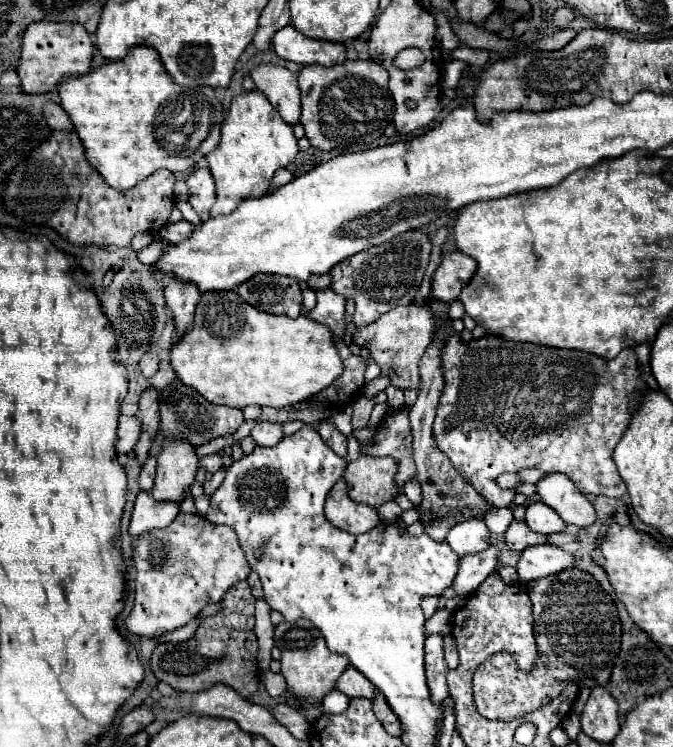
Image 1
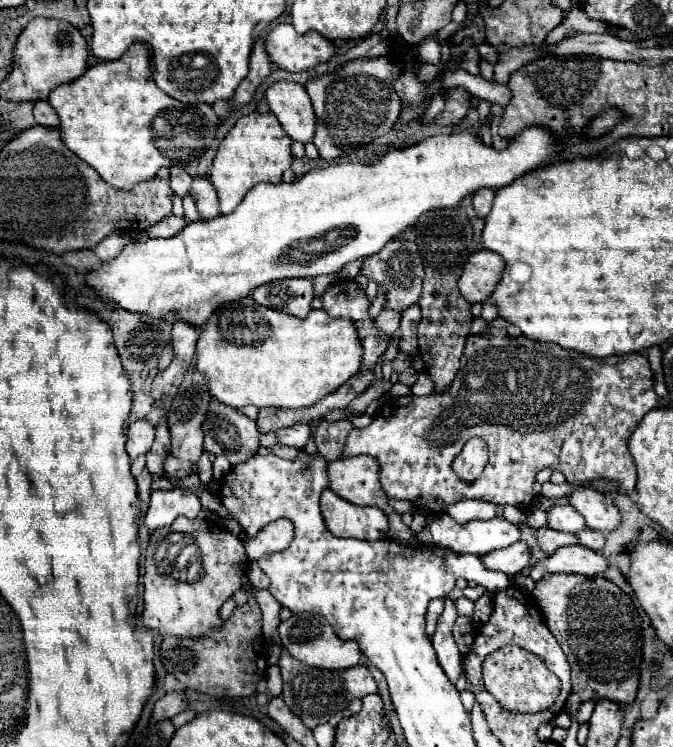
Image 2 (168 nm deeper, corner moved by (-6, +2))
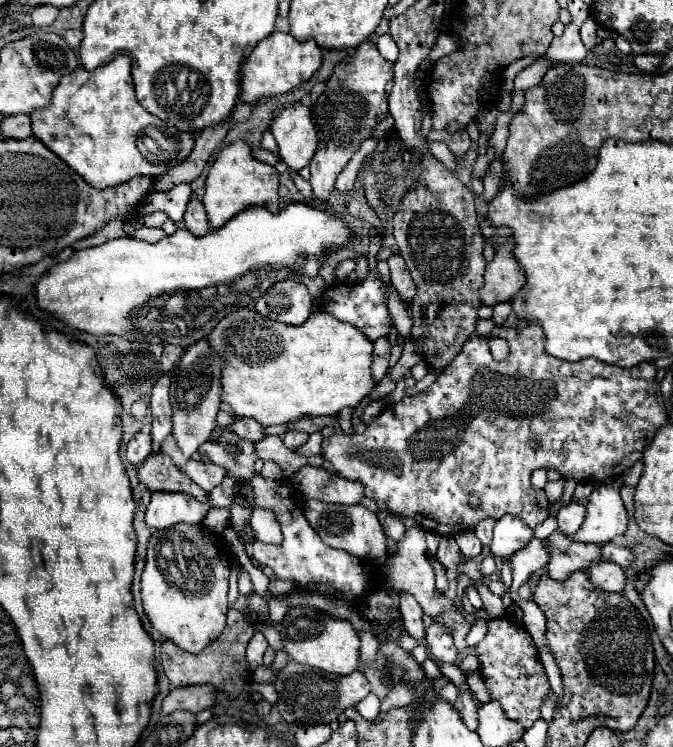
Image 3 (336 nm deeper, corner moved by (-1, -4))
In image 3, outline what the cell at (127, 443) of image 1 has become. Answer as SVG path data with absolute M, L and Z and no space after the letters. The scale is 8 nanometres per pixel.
M138 432L130 442L128 442L128 448L126 448L126 458L128 462L132 462L134 466L142 464L152 452L152 440L150 440L150 434L146 432Z

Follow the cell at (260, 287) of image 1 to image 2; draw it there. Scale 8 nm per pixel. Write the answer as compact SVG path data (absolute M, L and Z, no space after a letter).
M289 278L263 284L253 290L251 298L271 310L305 318L311 310L313 284L309 278Z

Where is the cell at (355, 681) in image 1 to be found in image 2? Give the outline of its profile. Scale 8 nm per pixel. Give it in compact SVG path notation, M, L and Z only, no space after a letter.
M283 648L279 668L283 676L283 700L309 728L315 728L327 722L335 712L345 710L353 698L365 698L367 694L377 692L377 684L369 668L363 664L347 670L315 670L313 666L295 662L295 658L291 658L291 654L287 654L287 650Z

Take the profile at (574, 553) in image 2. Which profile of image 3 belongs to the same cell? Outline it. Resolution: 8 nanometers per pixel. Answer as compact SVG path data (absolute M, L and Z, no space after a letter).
M612 562L596 564L594 568L588 568L586 574L604 592L622 592L626 586L626 572L618 564L612 564Z

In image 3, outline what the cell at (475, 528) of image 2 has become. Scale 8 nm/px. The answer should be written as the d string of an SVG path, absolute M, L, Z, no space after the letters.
M504 514L500 520L496 520L494 526L494 540L492 540L492 556L496 558L510 558L518 550L526 548L530 540L534 538L534 530L528 528L518 516Z

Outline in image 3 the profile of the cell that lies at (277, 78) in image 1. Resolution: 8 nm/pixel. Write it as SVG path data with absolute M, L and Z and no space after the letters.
M292 104L282 108L272 120L272 134L278 142L282 160L294 170L302 170L310 164L318 150L318 132L312 124L310 108L304 104Z

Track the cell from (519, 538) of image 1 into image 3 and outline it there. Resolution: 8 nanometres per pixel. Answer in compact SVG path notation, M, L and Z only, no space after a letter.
M554 532L550 536L552 556L548 562L550 576L554 580L564 582L570 574L578 570L586 570L596 562L602 562L602 550L596 544L578 544L572 542L562 532Z

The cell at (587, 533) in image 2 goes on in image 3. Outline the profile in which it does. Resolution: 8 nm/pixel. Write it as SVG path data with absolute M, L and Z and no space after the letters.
M614 542L602 546L602 556L604 556L604 560L616 562L616 564L620 564L622 568L628 568L628 566L634 562L632 550L628 550L626 546L618 546L618 544L614 544Z

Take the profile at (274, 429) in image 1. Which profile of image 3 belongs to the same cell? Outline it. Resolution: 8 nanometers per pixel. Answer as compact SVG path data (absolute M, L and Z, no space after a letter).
M288 432L288 434L284 434L284 444L290 450L296 450L298 446L302 446L306 442L308 442L308 434L306 432Z

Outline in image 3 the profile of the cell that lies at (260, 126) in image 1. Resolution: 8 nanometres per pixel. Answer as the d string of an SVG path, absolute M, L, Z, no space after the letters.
M236 140L234 144L226 146L218 154L218 160L208 170L202 204L206 208L208 222L214 230L222 228L228 220L232 220L236 214L240 214L244 208L250 208L250 206L264 206L264 208L270 208L270 212L280 210L278 172L274 170L274 166L254 160L250 152L252 150L244 140Z

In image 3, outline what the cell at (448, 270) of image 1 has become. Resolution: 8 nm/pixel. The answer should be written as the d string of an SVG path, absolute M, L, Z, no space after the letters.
M488 218L480 222L480 228L487 241L494 246L494 260L486 268L482 286L482 304L496 306L500 302L512 300L520 288L526 284L526 276L518 260L514 258L514 240L501 238L501 232L510 232L506 226L492 226Z

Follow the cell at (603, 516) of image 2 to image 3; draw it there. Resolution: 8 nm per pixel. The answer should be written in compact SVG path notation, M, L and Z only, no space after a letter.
M604 480L594 486L588 500L588 514L582 528L570 538L584 544L604 546L626 532L628 514L620 498L622 480Z

